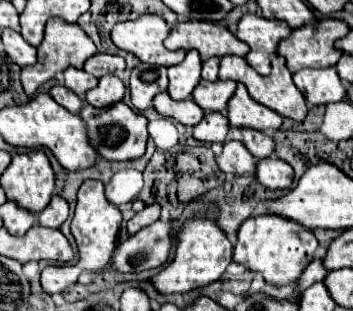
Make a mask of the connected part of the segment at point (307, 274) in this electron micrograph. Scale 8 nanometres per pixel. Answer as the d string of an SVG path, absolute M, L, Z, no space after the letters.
M315 258L315 260L309 264L309 268L305 268L305 272L299 276L299 288L301 288L301 292L303 292L307 286L311 286L313 282L323 280L325 274L327 274L327 270L323 268L321 260Z

